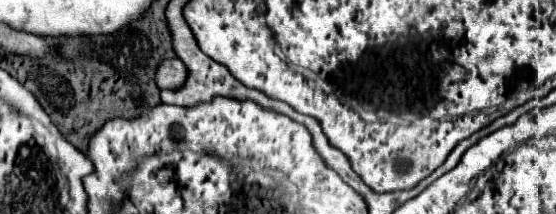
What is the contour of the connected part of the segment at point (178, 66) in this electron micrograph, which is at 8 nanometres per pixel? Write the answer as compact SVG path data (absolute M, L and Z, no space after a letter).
M166 59L158 67L156 83L160 89L174 89L186 83L186 65L180 59Z

